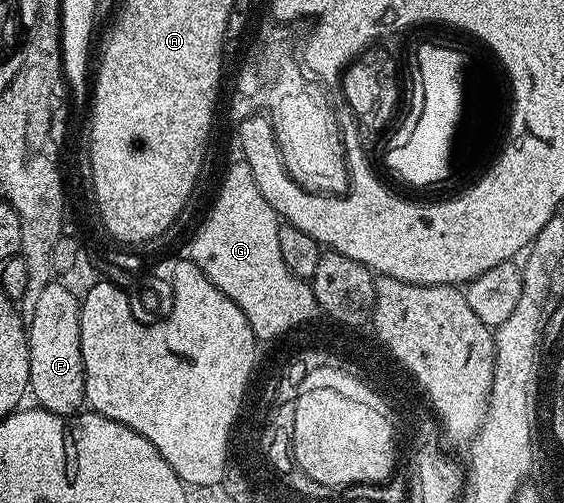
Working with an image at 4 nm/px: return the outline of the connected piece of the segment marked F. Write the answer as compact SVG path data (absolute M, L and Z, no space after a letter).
M52 281L40 294L35 317L27 325L29 337L29 391L34 395L36 406L56 415L72 417L82 410L85 403L85 370L81 348L81 299L69 287Z

